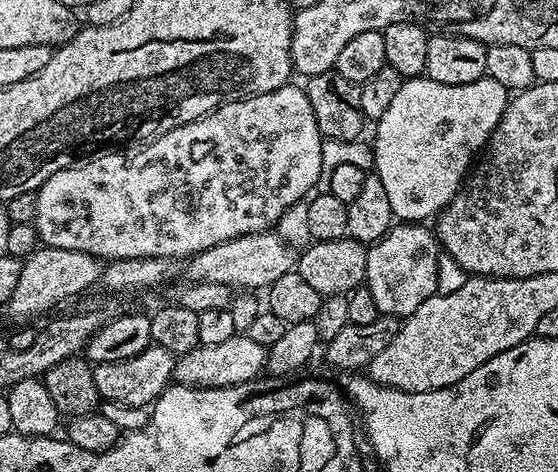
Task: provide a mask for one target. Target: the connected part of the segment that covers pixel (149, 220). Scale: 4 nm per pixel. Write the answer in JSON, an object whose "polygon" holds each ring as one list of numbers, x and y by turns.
{"polygon":[[286,84,266,94,240,98,234,102,224,102,199,120,183,124,179,128,159,136,154,142,134,149,132,152,106,152,66,170,55,172,55,176,47,179,35,192,37,196,35,225,42,243,51,248,67,248,75,252,87,252,91,256,109,262,141,257,173,257,188,260,193,255,199,254,207,248,215,248,215,244,223,244,232,238,272,231,276,227,277,221,287,212,287,208,308,199,314,193,323,164,321,151,323,139,319,132,319,124,315,124,315,112,311,112,311,100,307,100,305,91,300,85,293,85]]}

